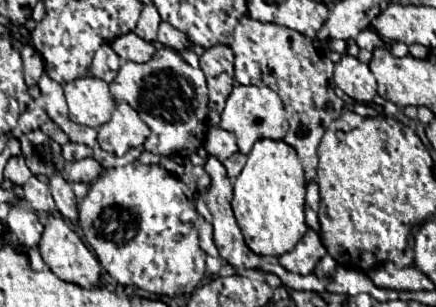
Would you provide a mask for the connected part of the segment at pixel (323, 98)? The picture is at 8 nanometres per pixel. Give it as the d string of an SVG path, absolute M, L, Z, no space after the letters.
M243 17L239 21L229 47L235 55L243 53L245 57L251 57L251 61L255 61L261 69L263 83L281 97L285 105L285 119L289 123L289 131L283 141L297 151L307 181L313 181L319 139L327 125L335 121L345 107L343 101L335 101L333 97L333 63L327 57L327 51L293 29L275 23L261 23L251 17Z

